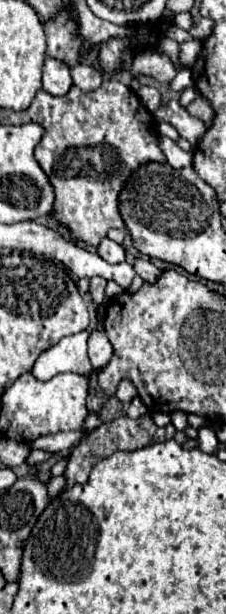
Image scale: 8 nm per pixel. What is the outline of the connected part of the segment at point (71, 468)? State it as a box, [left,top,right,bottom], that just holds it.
[65,417,197,487]

